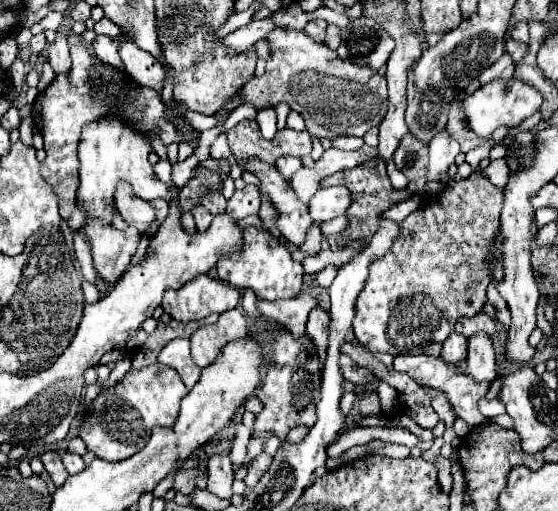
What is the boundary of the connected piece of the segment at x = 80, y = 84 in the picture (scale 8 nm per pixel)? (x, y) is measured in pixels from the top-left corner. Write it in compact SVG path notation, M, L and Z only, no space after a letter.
M71 41L71 71L69 75L57 75L55 81L39 93L33 105L33 121L45 139L47 157L41 163L41 179L55 191L59 213L63 219L69 219L75 209L75 193L79 187L79 163L77 163L77 143L85 123L99 119L109 113L123 115L131 125L141 129L147 137L153 137L153 127L161 127L161 139L165 145L179 143L177 129L163 119L163 101L149 89L137 85L129 75L115 71L109 65L103 65L89 47L81 41Z

